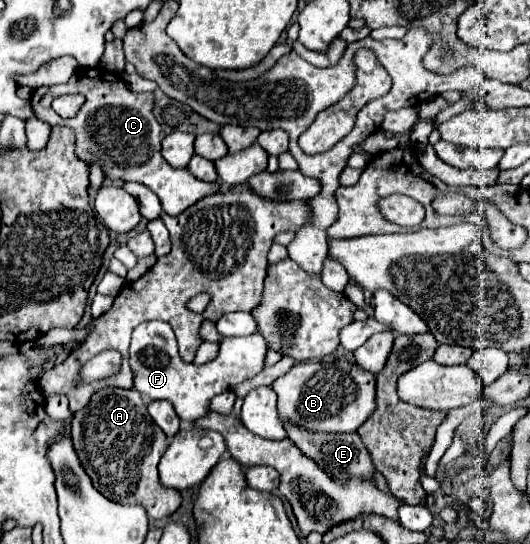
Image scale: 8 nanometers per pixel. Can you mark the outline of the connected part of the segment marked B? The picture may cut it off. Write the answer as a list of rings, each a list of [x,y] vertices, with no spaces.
[[[346,360],[298,362],[272,388],[278,394],[280,420],[306,432],[354,432],[374,412],[376,404],[376,376]]]

